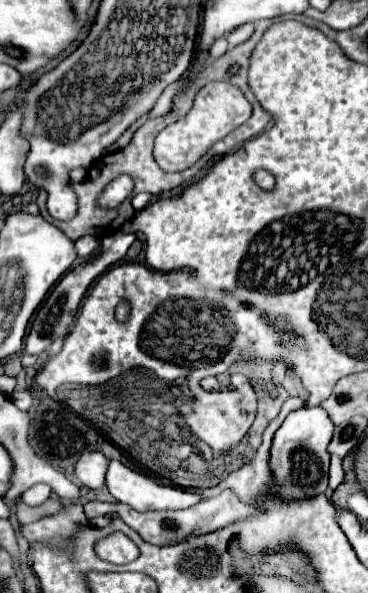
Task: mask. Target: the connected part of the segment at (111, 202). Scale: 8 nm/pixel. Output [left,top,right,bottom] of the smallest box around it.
[97,175,133,209]

